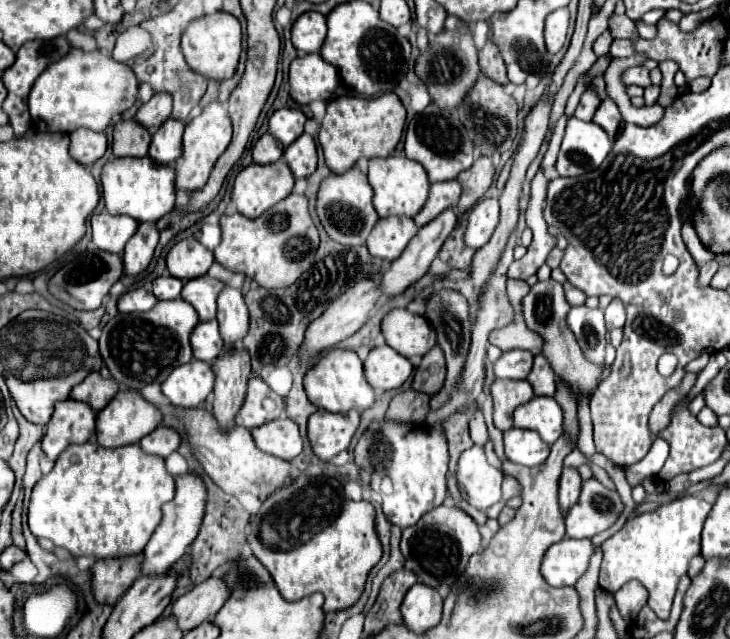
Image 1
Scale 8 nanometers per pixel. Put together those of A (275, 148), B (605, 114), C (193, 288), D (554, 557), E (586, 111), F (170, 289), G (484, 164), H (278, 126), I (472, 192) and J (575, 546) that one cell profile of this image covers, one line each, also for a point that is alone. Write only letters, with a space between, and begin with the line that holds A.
A
B
C
D J
E
F
G I
H

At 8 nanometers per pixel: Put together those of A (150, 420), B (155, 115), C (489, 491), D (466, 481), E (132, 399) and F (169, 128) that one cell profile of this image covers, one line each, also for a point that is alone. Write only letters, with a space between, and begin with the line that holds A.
A E
B
C D
F

